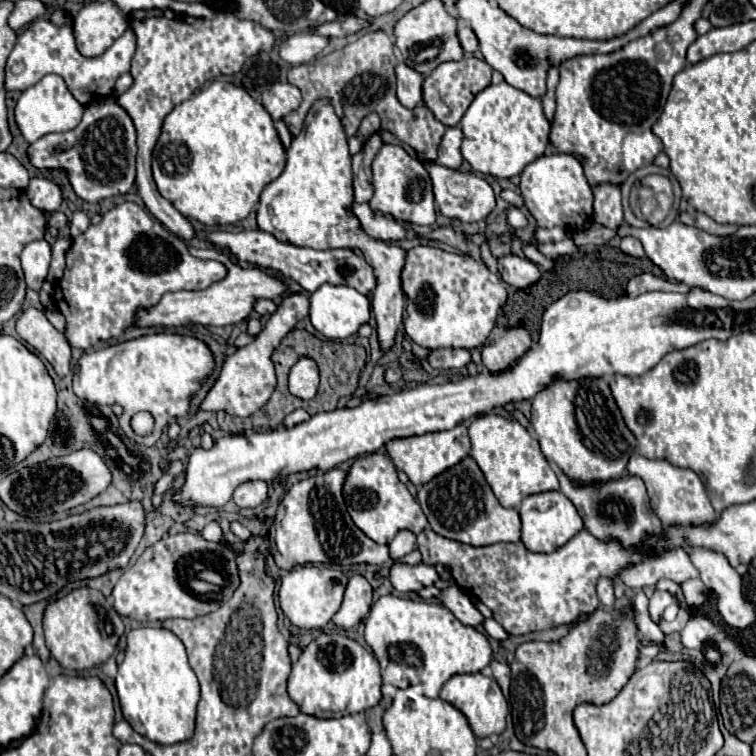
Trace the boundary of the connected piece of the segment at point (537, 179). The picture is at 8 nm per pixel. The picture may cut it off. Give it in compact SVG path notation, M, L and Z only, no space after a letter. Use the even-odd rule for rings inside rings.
M572 154L540 156L528 164L520 174L520 196L524 198L526 210L542 228L574 226L570 230L578 230L592 218L592 188L586 182L582 164Z

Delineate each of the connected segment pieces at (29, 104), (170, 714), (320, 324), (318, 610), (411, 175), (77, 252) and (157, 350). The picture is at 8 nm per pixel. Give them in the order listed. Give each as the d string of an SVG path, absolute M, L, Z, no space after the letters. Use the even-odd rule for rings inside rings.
M48 74L34 86L26 88L16 104L16 122L20 126L20 132L28 142L36 142L38 138L52 134L52 132L66 132L78 126L86 106L80 104L68 90L64 78L58 78L58 74Z
M134 628L126 636L124 662L118 666L116 690L130 726L158 744L176 744L194 734L200 686L188 664L182 640L166 628Z
M324 284L310 294L310 320L326 338L344 340L370 320L370 300L350 286Z
M298 566L280 578L280 590L278 590L280 608L284 616L290 620L290 624L296 628L302 628L302 630L324 628L342 604L346 582L348 578L338 570L316 568L316 566Z
M384 144L372 162L372 176L374 176L372 178L374 196L368 204L374 212L382 212L404 224L420 224L420 226L434 224L436 206L430 176L422 166L422 162L412 158L402 146Z
M124 202L106 212L98 226L90 226L74 240L66 254L66 270L54 288L54 304L66 316L66 338L70 346L88 350L108 338L116 338L124 328L130 328L138 308L158 304L164 292L176 290L204 290L206 286L226 278L226 266L218 260L200 260L188 254L182 238L166 230L156 218L144 212L134 202Z
M148 334L128 342L112 344L100 350L90 350L80 356L74 366L74 394L86 402L102 404L120 404L124 414L118 417L124 434L144 446L154 446L160 440L162 430L168 426L172 418L186 416L190 406L192 392L200 390L204 378L214 372L214 356L210 348L190 336L178 334ZM140 410L146 410L154 418L152 434L138 436L130 422L132 416Z

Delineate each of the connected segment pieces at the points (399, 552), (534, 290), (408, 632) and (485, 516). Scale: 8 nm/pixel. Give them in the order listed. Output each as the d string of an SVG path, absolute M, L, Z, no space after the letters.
M400 530L396 538L388 544L388 548L390 548L392 560L398 560L416 550L416 536L410 530Z
M598 246L590 250L580 250L572 256L564 256L562 262L560 258L554 260L554 270L550 272L542 272L540 280L524 290L514 290L508 294L508 300L506 304L502 306L502 316L506 316L506 322L510 328L516 328L516 326L522 326L530 332L532 340L538 342L538 334L540 334L540 322L542 322L542 314L544 310L556 300L560 298L562 294L568 294L572 290L588 290L588 292L596 292L600 294L602 298L616 298L618 294L624 294L626 290L626 282L642 272L652 272L654 270L654 264L644 258L644 260L638 260L638 258L632 258L624 252L620 252L618 248L612 248L612 246Z
M382 596L372 604L366 618L364 640L380 662L382 682L396 688L424 684L428 698L438 698L442 684L454 674L474 674L492 660L488 638L472 626L462 624L438 602L420 602L396 596Z
M466 456L452 468L444 470L430 482L420 486L418 502L432 526L432 530L444 538L458 540L472 546L488 546L496 542L518 542L520 540L520 516L516 508L504 508L488 482L484 480L478 464Z

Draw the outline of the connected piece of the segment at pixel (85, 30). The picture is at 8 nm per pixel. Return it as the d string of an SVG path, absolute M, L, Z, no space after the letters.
M88 2L74 18L76 46L84 56L100 56L126 28L126 14L114 2Z

